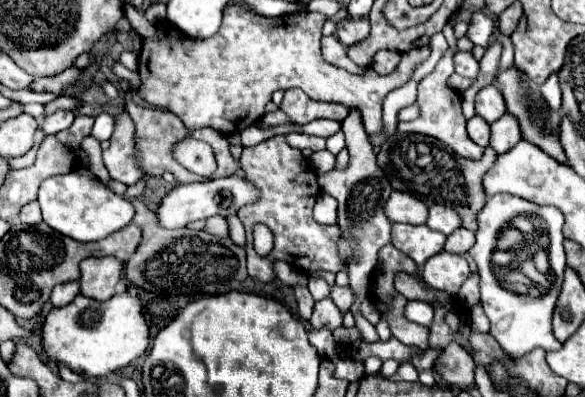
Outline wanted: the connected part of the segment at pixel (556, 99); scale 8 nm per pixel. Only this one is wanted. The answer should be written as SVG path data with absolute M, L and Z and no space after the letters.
M553 73L550 75L550 79L544 82L544 85L540 85L540 91L544 95L544 99L548 101L548 105L552 109L560 109L562 104L562 92L560 89L560 83L558 74Z

